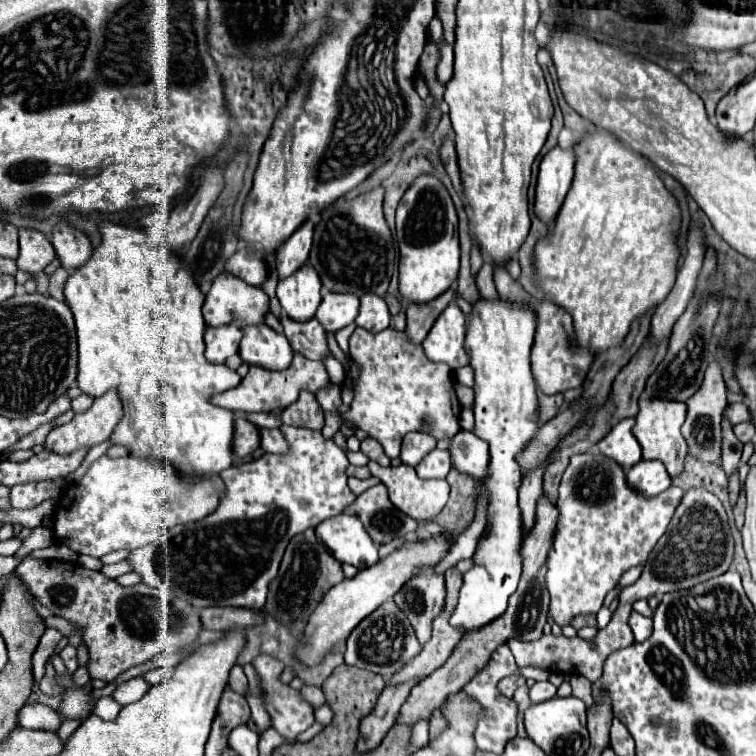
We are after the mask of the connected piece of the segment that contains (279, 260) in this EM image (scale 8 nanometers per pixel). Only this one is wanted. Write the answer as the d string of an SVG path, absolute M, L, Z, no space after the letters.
M306 221L278 249L278 253L276 253L276 269L278 269L280 281L294 275L294 271L298 271L308 261L308 253L310 253L310 247L312 247L312 231L314 231L312 221Z

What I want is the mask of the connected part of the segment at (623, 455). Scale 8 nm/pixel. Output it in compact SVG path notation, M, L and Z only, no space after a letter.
M622 419L622 421L618 421L608 431L608 435L596 443L598 451L602 455L614 459L620 467L632 467L634 463L638 463L642 459L640 443L632 435L634 423L636 423L634 419Z

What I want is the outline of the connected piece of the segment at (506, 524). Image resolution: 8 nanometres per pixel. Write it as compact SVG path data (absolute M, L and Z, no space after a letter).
M480 299L472 307L472 317L468 321L468 331L466 331L466 349L470 353L470 365L474 369L474 415L476 415L476 425L474 425L474 435L480 439L488 441L490 445L490 465L488 465L488 475L482 479L484 495L486 495L486 527L482 535L478 537L478 547L472 557L474 565L470 571L462 575L464 583L460 587L460 597L458 605L450 617L450 625L462 629L464 633L476 631L494 619L498 619L508 605L510 595L516 591L520 571L522 571L522 555L520 555L520 545L524 539L524 523L522 523L522 511L518 507L518 489L522 483L522 473L520 473L520 463L516 457L530 445L534 439L534 433L538 433L540 425L536 423L536 411L538 411L538 395L536 395L536 385L530 373L530 347L534 341L534 329L536 329L536 319L534 313L528 311L528 307L512 307L510 303L504 301L486 301Z

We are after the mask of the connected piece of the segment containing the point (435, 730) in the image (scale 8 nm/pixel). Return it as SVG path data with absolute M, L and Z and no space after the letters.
M441 708L435 709L429 722L429 740L435 739L447 727L448 722L440 711Z

